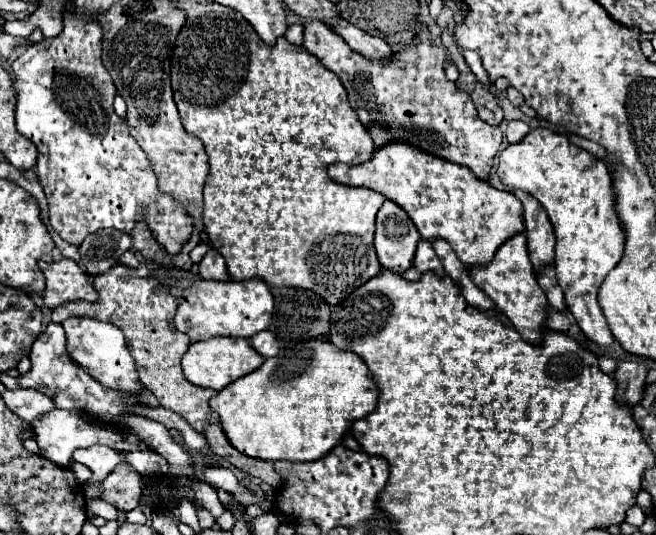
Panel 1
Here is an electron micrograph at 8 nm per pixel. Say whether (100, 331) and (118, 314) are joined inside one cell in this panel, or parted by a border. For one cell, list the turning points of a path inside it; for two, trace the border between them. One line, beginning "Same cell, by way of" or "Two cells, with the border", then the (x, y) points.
Two cells, with the border (62, 323), (71, 317), (88, 317), (117, 326), (124, 333), (128, 350), (134, 359), (142, 385)

